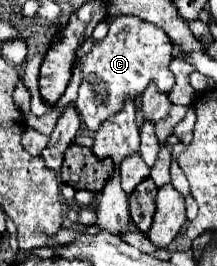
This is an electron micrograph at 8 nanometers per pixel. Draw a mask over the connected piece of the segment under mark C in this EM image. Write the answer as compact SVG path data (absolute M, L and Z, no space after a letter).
M116 16L108 22L108 28L106 38L96 40L82 62L82 84L76 108L90 130L96 130L106 118L116 114L126 98L136 98L144 92L150 80L156 80L156 86L162 92L170 92L174 86L174 74L168 68L172 60L172 44L166 32L134 16Z

